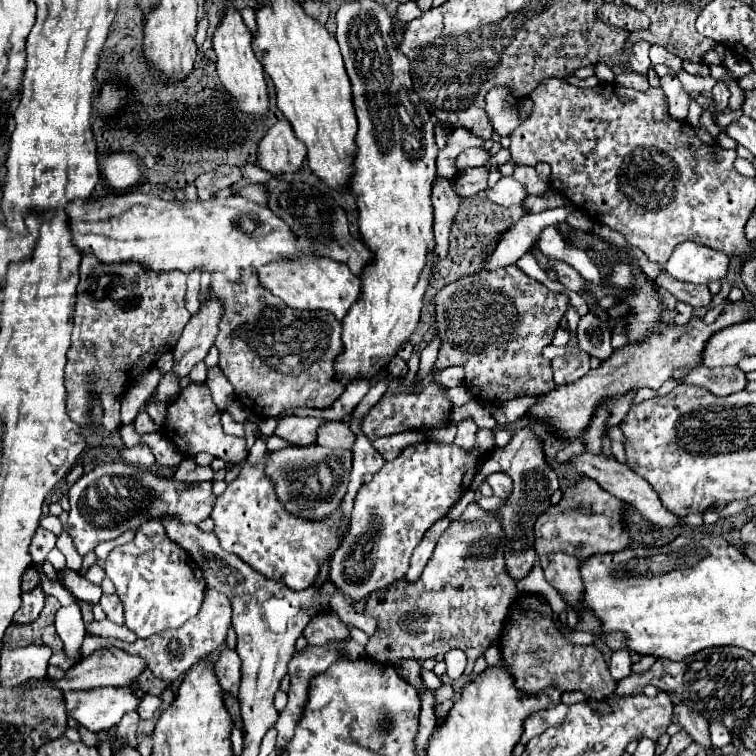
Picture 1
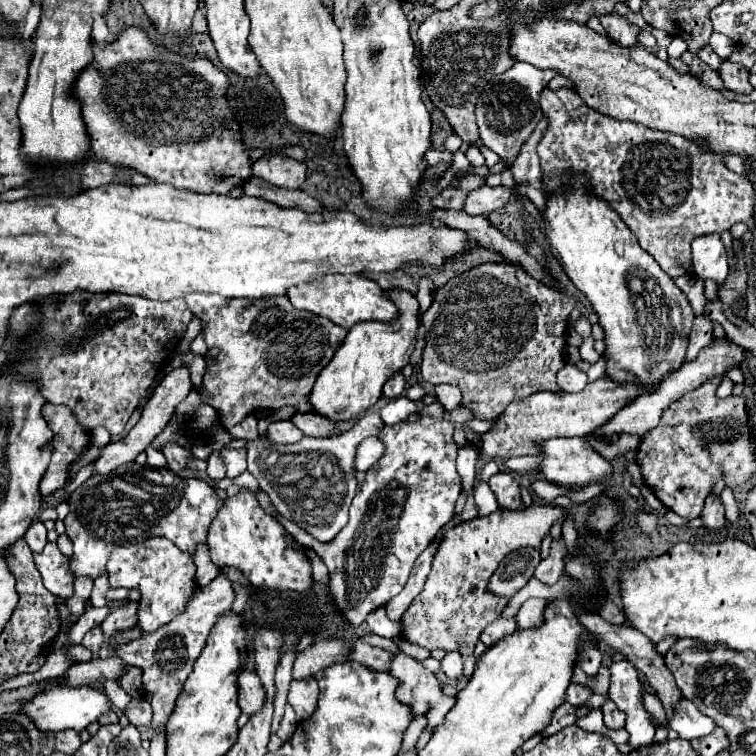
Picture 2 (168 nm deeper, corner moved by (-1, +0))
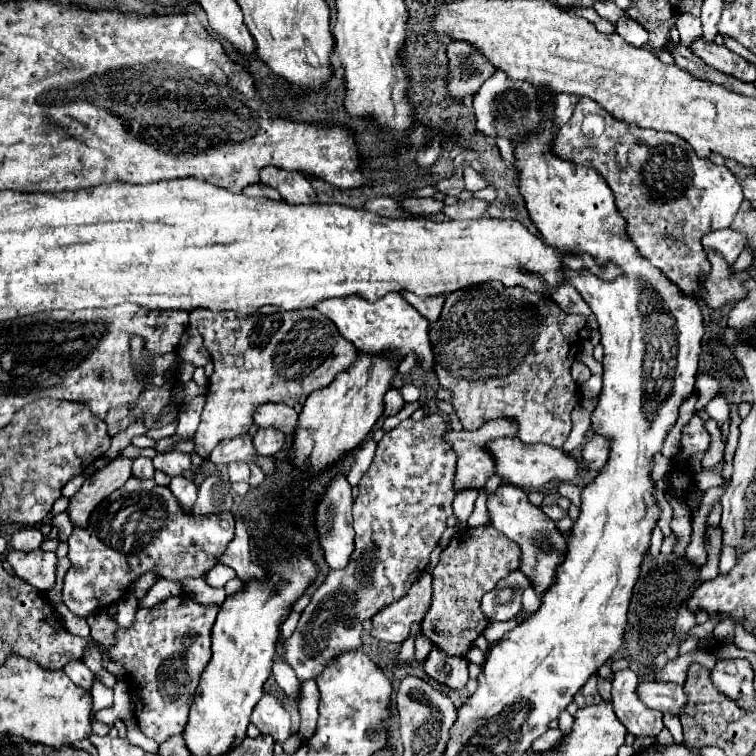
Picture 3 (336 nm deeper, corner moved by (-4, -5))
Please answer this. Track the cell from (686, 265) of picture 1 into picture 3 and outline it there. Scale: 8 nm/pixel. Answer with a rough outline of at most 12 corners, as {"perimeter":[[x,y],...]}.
{"perimeter":[[716,230],[702,246],[718,250],[730,264],[744,250],[744,234]]}

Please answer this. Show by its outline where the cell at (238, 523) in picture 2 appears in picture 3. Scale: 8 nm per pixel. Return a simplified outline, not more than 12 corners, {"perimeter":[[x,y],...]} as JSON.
{"perimeter":[[216,566],[208,572],[206,584],[222,588],[236,578],[232,568]]}

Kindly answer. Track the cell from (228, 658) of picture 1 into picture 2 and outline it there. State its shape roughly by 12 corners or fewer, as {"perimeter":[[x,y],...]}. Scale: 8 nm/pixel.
{"perimeter":[[249,669],[239,671],[239,707],[243,713],[257,713],[265,689]]}

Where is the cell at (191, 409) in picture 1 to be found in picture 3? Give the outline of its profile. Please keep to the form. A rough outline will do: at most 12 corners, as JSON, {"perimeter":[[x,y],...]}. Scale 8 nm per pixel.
{"perimeter":[[228,464],[230,482],[248,482],[248,464]]}

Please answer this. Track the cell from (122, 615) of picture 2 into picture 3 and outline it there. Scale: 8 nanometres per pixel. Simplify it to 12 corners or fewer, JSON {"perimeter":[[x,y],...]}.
{"perimeter":[[186,596],[140,608],[110,656],[134,718],[182,734],[218,608]]}

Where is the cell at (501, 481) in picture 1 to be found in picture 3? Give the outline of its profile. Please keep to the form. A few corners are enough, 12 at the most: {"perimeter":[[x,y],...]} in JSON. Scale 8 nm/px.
{"perimeter":[[524,490],[488,496],[490,524],[520,546],[520,572],[542,594],[566,556],[556,522]]}

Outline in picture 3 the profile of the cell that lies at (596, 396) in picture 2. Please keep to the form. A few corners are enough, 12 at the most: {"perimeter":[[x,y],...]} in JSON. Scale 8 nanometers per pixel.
{"perimeter":[[490,420],[474,432],[446,430],[456,452],[454,492],[478,490],[494,474],[484,444],[514,436],[516,422]]}

